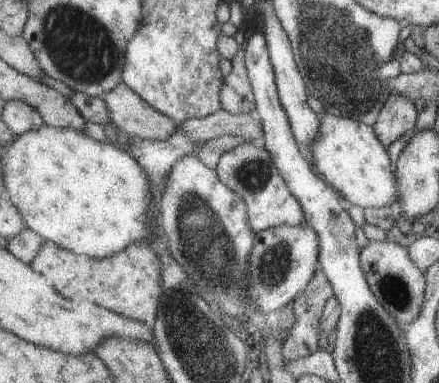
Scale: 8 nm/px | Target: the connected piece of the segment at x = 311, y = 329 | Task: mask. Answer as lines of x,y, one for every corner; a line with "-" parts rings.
317,270
304,291
293,299
294,323
281,347
285,362
294,361
298,357
308,357
316,351
319,338
318,320
325,301
332,295
333,289
328,279

